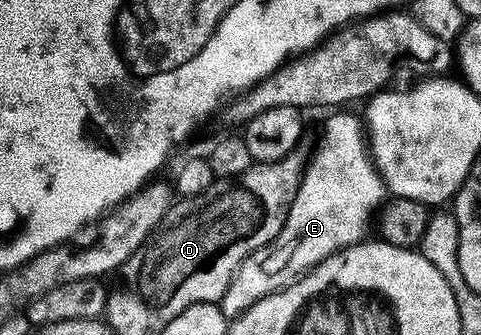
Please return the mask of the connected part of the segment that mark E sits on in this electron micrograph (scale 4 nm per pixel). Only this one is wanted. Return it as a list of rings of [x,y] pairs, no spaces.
[[[346,111],[331,112],[334,114],[327,119],[318,141],[319,149],[301,170],[298,188],[284,213],[282,229],[267,245],[248,254],[234,273],[232,283],[228,283],[228,291],[224,291],[220,302],[222,314],[228,319],[239,317],[252,303],[307,276],[332,254],[367,240],[370,220],[374,212],[376,217],[383,208],[388,190],[368,152],[359,114],[357,117],[342,112]]]

